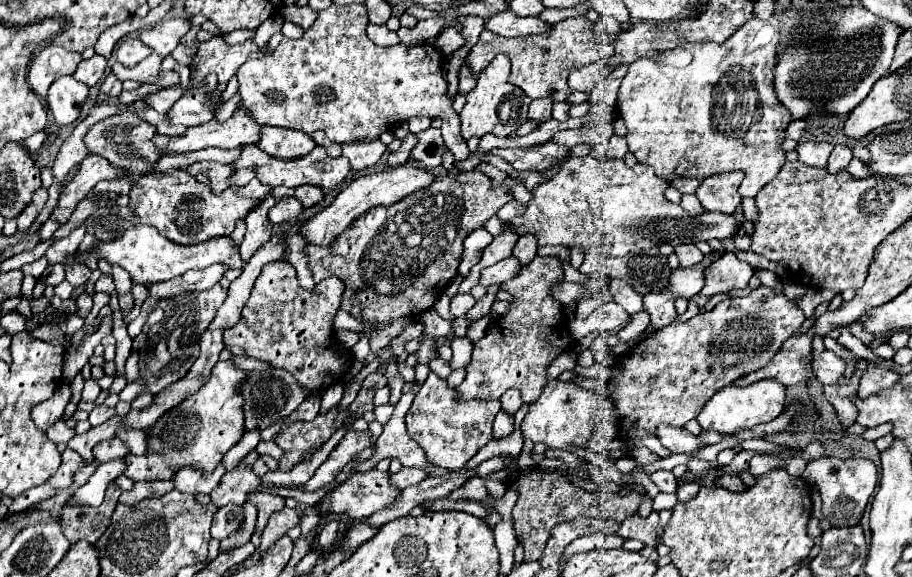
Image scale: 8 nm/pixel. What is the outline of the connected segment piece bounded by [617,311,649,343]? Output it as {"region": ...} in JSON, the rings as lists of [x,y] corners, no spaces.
{"region":[[[639,311],[639,313],[632,315],[627,327],[620,330],[617,336],[620,341],[628,343],[629,341],[633,341],[639,334],[643,333],[643,329],[645,329],[647,325],[649,325],[649,313]]]}

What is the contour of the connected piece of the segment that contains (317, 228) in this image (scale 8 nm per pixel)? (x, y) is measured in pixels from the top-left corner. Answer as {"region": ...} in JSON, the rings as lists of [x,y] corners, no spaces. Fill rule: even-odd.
{"region":[[[411,163],[383,171],[383,173],[373,173],[367,177],[359,177],[355,181],[351,181],[339,195],[337,199],[325,207],[321,213],[317,213],[313,219],[309,219],[303,229],[299,231],[299,235],[311,243],[311,245],[321,245],[321,247],[331,247],[331,243],[355,221],[355,217],[361,217],[363,213],[367,213],[371,207],[377,205],[393,205],[397,201],[401,201],[403,197],[427,187],[435,177],[429,171],[417,169]]]}

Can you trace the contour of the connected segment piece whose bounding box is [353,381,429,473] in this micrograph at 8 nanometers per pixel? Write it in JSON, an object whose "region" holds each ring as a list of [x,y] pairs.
{"region":[[[414,381],[411,391],[401,395],[401,401],[397,403],[389,423],[383,427],[383,433],[375,443],[375,453],[371,455],[371,459],[361,461],[353,469],[353,473],[371,471],[385,457],[399,459],[403,467],[419,467],[419,469],[423,469],[423,467],[427,469],[429,467],[429,459],[427,459],[425,451],[409,437],[409,433],[405,429],[405,413],[409,411],[409,407],[411,407],[418,390],[418,383]]]}

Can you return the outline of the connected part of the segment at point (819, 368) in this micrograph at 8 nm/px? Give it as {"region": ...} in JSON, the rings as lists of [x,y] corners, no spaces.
{"region":[[[823,351],[821,355],[811,353],[811,355],[809,355],[809,367],[813,369],[815,377],[817,377],[823,385],[837,383],[837,379],[843,377],[843,373],[845,373],[845,361],[839,359],[839,357],[837,357],[835,353],[831,353],[831,351]]]}

